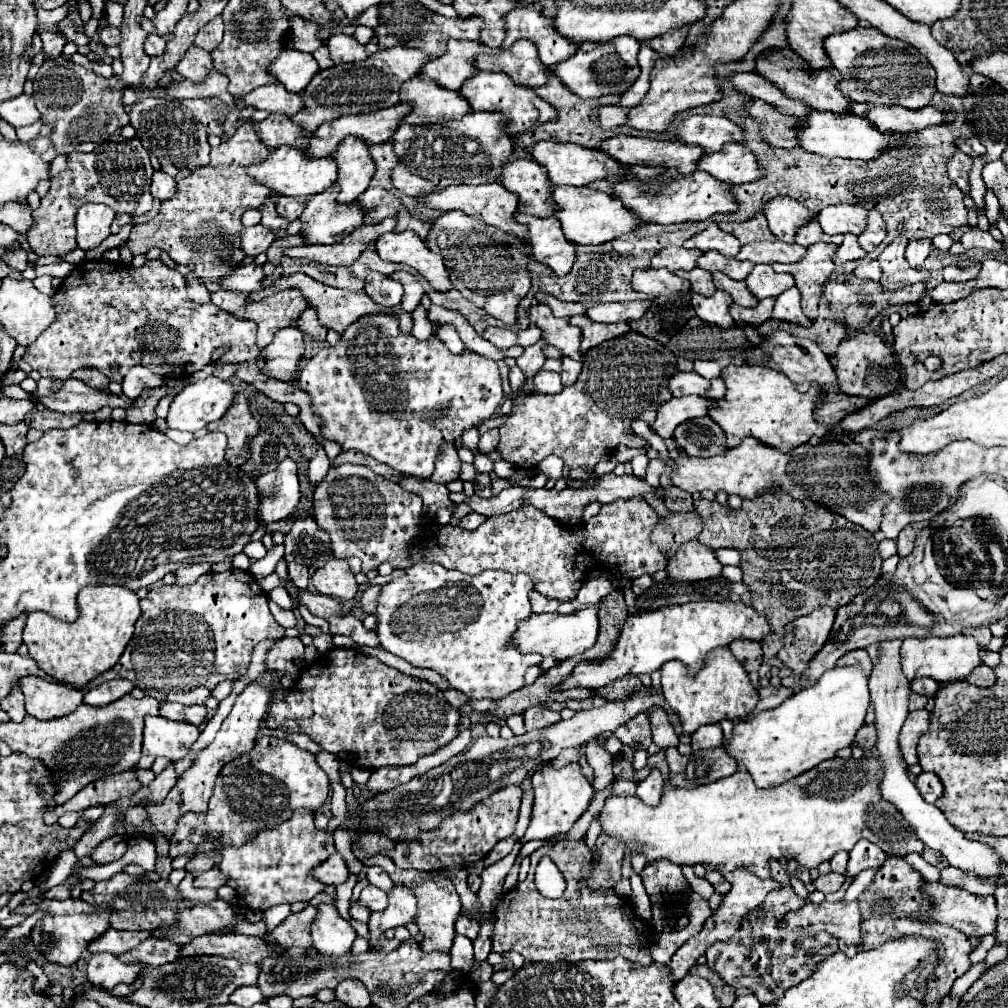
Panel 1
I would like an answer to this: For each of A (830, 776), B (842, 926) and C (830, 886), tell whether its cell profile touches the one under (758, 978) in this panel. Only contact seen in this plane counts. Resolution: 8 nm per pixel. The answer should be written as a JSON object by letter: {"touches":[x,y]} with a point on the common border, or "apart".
{"A":{"touches":[768,866]},"B":{"touches":[822,931]},"C":"apart"}

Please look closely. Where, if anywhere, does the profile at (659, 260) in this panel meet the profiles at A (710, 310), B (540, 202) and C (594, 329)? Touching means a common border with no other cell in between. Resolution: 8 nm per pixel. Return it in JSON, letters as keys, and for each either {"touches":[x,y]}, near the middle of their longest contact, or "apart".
{"A":"apart","B":"apart","C":"apart"}

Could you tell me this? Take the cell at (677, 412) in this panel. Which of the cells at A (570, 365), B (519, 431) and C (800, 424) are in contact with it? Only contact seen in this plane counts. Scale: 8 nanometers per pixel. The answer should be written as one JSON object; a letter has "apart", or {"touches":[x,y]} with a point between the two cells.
{"A":"apart","B":{"touches":[657,409]},"C":{"touches":[711,408]}}

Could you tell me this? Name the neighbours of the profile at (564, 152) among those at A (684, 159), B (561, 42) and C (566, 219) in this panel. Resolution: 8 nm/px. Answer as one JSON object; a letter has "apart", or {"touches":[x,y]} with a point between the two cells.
{"A":{"touches":[610,156]},"B":"apart","C":{"touches":[569,184]}}

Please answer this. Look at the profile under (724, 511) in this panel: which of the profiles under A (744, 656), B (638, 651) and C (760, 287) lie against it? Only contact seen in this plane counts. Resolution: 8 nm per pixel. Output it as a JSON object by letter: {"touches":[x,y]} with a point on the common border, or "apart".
{"A":{"touches":[762,657]},"B":{"touches":[765,620]},"C":"apart"}

